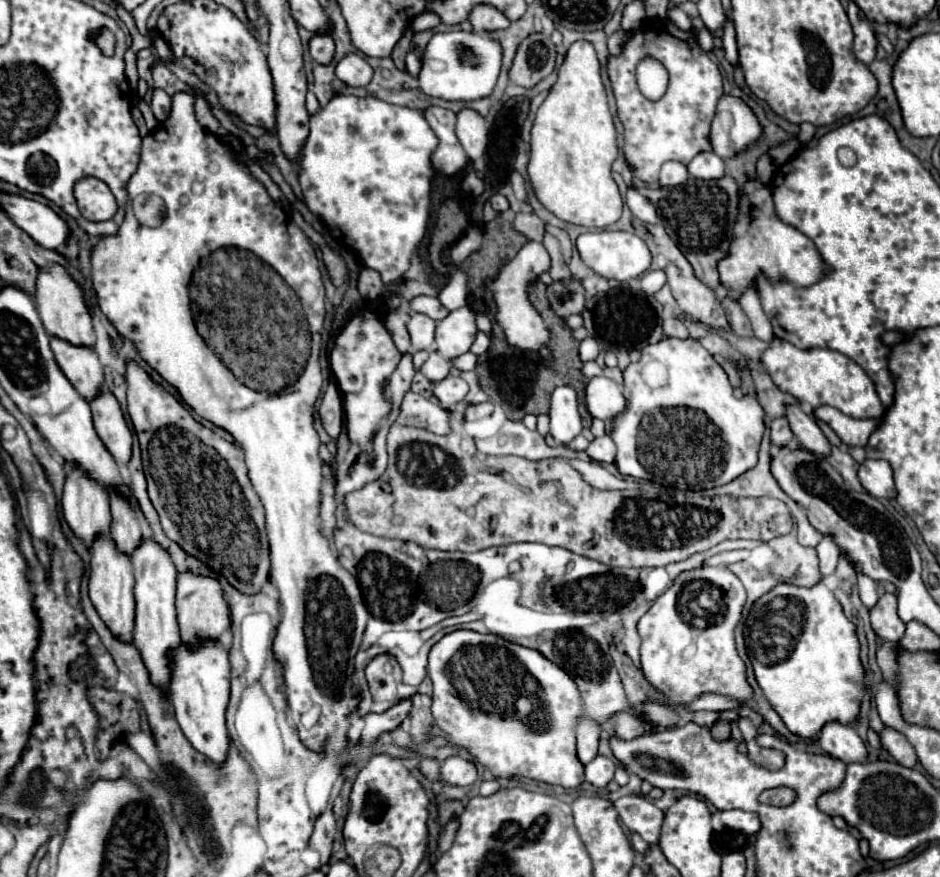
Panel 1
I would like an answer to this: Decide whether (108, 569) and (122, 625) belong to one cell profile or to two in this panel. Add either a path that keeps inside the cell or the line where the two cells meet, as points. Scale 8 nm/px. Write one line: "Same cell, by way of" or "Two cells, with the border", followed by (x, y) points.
Same cell, by way of (120, 623)

